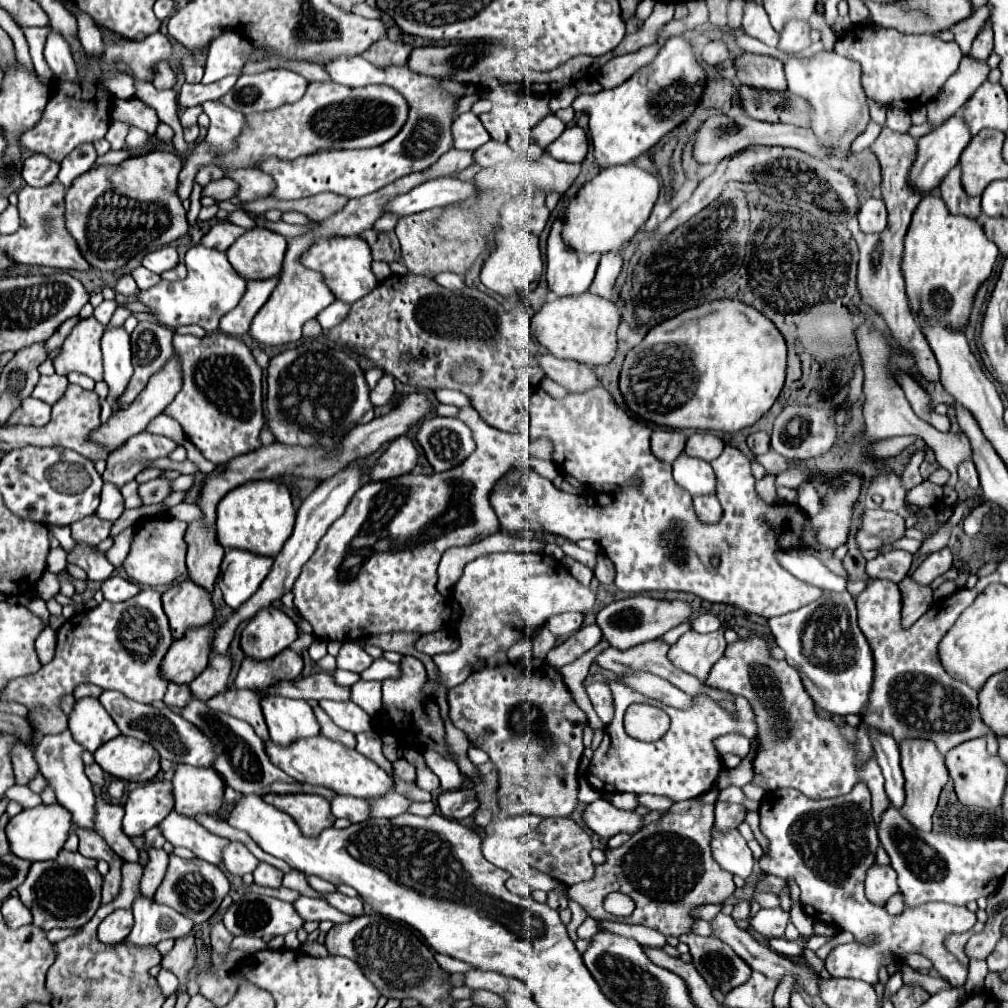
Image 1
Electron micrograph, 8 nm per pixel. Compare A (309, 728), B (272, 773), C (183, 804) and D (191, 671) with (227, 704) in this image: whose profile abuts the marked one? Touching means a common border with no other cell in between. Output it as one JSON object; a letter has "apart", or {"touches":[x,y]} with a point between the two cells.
{"A":{"touches":[264,718]},"B":{"touches":[237,718]},"C":"apart","D":"apart"}

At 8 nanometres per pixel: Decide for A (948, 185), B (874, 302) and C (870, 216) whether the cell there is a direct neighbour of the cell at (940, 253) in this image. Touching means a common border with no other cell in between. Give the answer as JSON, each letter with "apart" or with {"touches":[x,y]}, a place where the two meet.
{"A":{"touches":[954,214]},"B":{"touches":[902,257]},"C":"apart"}

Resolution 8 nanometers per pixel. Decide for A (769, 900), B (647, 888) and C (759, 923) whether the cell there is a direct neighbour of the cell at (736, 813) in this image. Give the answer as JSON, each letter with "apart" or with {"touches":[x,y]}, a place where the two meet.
{"A":"apart","B":{"touches":[713,813]},"C":"apart"}

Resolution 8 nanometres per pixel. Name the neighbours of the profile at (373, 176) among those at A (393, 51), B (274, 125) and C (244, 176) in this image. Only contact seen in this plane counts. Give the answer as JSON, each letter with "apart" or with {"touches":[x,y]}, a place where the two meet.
{"A":{"touches":[381,66]},"B":{"touches":[353,148]},"C":{"touches":[271,177]}}

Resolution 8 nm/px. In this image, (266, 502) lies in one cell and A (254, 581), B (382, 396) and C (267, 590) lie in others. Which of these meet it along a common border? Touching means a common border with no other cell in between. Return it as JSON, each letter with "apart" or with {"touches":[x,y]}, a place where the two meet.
{"A":{"touches":[250,552]},"B":"apart","C":{"touches":[290,535]}}

